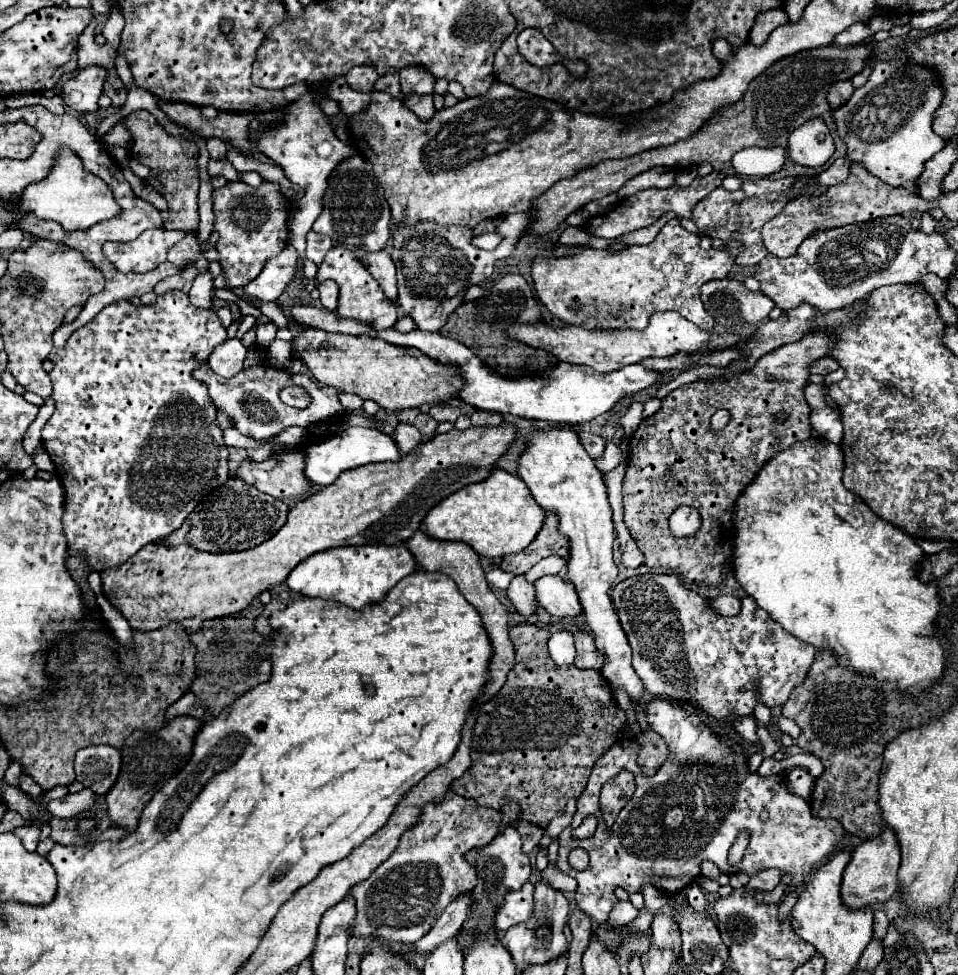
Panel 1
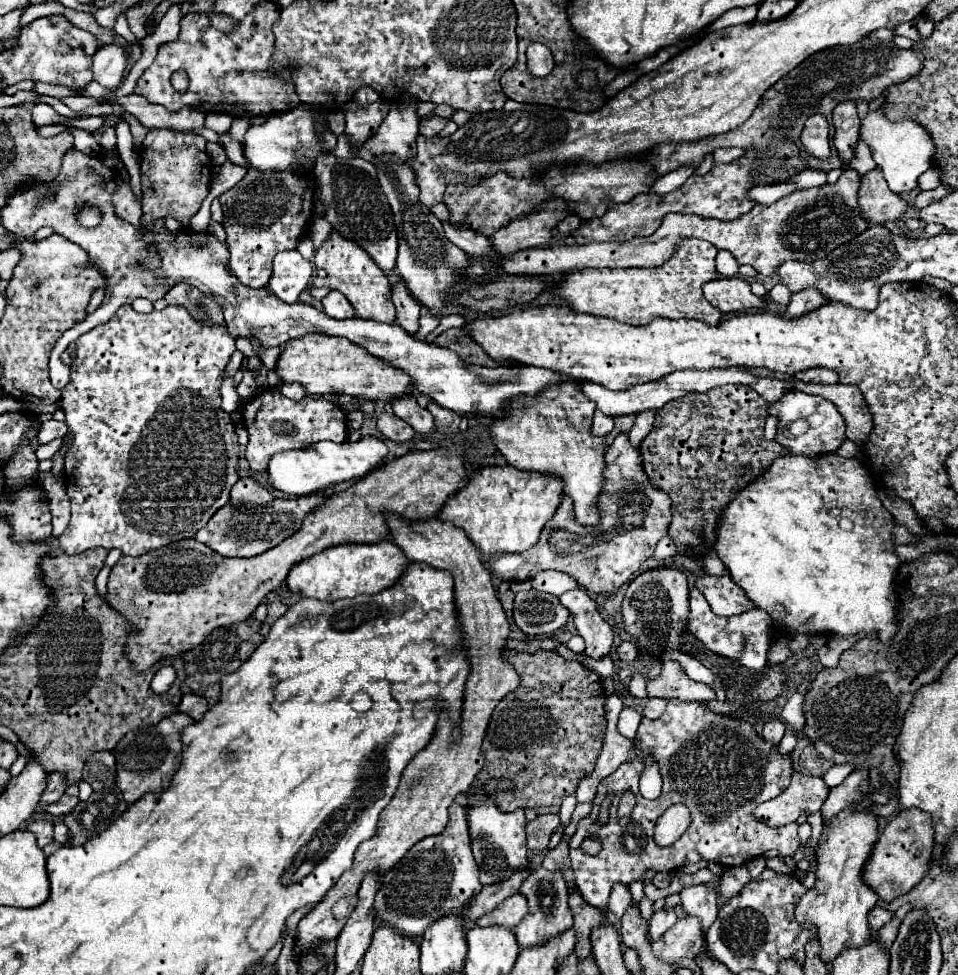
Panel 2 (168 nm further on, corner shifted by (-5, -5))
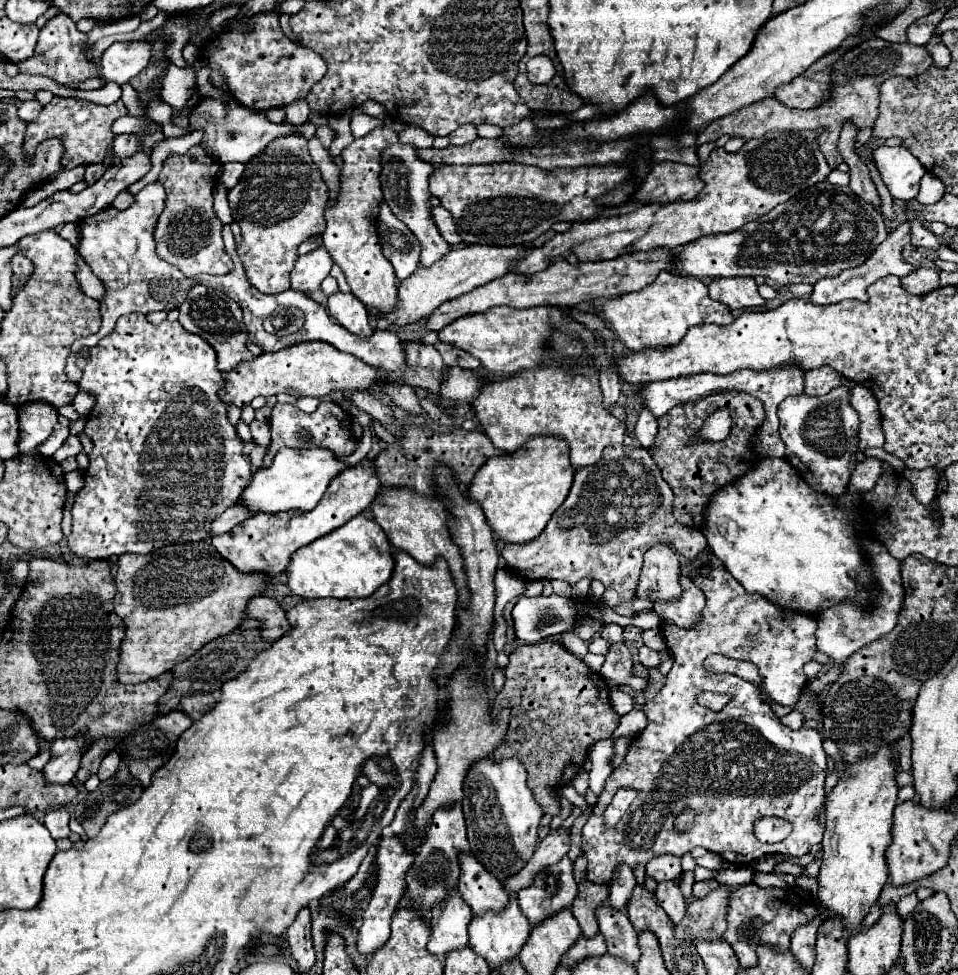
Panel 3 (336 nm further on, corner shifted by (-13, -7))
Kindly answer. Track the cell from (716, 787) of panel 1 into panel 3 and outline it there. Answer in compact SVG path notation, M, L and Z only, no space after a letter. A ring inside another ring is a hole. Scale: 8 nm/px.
M712 568L712 572L710 572L708 578L698 576L698 574L692 574L692 582L694 582L694 584L704 592L704 596L706 596L706 606L704 606L704 610L700 612L700 620L698 620L692 628L680 628L680 626L672 624L670 620L664 620L664 624L662 624L662 636L664 636L664 642L666 642L666 646L668 646L668 650L670 650L670 654L672 654L672 658L674 658L674 666L672 666L670 674L666 676L666 686L664 686L650 702L646 702L646 704L642 706L642 710L644 710L644 714L646 714L646 718L648 718L648 726L632 740L632 744L630 744L630 748L628 748L628 754L626 754L624 762L608 776L608 780L606 780L606 784L604 784L600 796L598 796L598 806L594 808L594 812L592 812L590 820L586 822L586 826L582 828L582 850L584 850L586 860L588 860L588 878L590 878L590 882L604 882L604 884L610 884L612 874L614 874L614 870L616 870L618 864L628 864L628 866L634 868L636 864L648 864L652 858L662 856L662 854L684 856L684 854L690 852L694 846L702 846L702 848L706 848L706 850L714 852L714 854L720 854L726 862L730 862L730 864L736 866L736 864L752 864L752 860L760 860L762 856L768 856L768 854L804 856L804 854L810 852L810 848L812 848L814 844L820 844L820 842L822 842L824 826L820 824L820 808L822 808L824 796L826 796L826 792L824 792L824 780L826 780L826 770L828 770L828 766L826 766L826 752L824 752L824 748L822 748L822 738L820 738L818 730L816 730L816 728L800 728L800 730L794 732L794 730L786 728L786 726L780 722L780 718L774 714L772 706L760 700L760 690L758 690L754 684L750 684L750 682L746 682L746 680L742 680L740 676L734 676L734 674L714 674L714 672L708 672L708 670L704 668L704 658L708 658L710 654L720 654L720 656L726 656L726 658L732 658L732 660L748 660L748 662L752 662L754 666L758 666L758 672L760 672L760 676L764 678L762 682L764 682L766 694L768 694L776 704L780 704L780 706L790 706L790 704L794 704L794 702L800 698L800 692L802 692L804 682L806 682L806 676L804 676L804 672L802 672L802 666L804 666L806 662L810 662L812 656L816 654L816 638L814 638L814 632L816 632L816 618L814 618L814 616L808 616L808 614L804 614L804 612L796 612L796 610L790 610L790 608L776 606L776 604L768 602L768 600L766 600L764 596L760 596L760 594L748 594L748 592L740 586L740 582L736 582L736 580L726 572L726 568ZM704 690L724 692L724 694L730 694L730 696L734 696L734 698L732 698L730 704L724 706L722 712L716 714L716 712L712 712L712 710L708 710L708 708L704 708L704 706L700 706L700 704L696 702L696 696L698 696L700 692L704 692ZM620 788L636 790L638 796L634 798L634 802L630 804L630 808L628 808L628 812L622 816L622 820L620 820L614 828L606 828L606 824L604 824L604 810L608 808L608 804L612 802L614 794L616 794ZM682 808L694 810L696 818L694 818L692 828L686 828L686 830L680 832L680 830L676 830L674 820L676 820L676 816L680 814ZM764 816L786 818L786 820L792 824L790 838L786 838L786 840L782 840L782 842L778 842L778 844L762 844L762 842L754 836L754 822L756 822L756 818L764 818Z

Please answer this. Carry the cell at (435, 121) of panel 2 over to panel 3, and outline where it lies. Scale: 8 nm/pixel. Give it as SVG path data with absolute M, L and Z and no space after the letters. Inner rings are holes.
M470 124L460 126L458 130L454 130L454 134L450 134L450 136L448 136L450 144L454 144L454 146L464 146L464 144L470 144L470 142L474 142L476 138L478 138L476 126L470 126Z

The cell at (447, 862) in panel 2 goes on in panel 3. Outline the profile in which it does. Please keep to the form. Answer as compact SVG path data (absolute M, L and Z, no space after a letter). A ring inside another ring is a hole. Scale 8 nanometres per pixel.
M460 802L452 804L450 808L440 808L432 814L432 824L426 830L426 840L418 846L416 860L406 876L406 882L408 882L406 894L412 900L416 900L418 906L432 908L436 902L444 900L450 894L450 890L458 886L458 876L460 876L458 850L464 850L464 852L470 850Z

